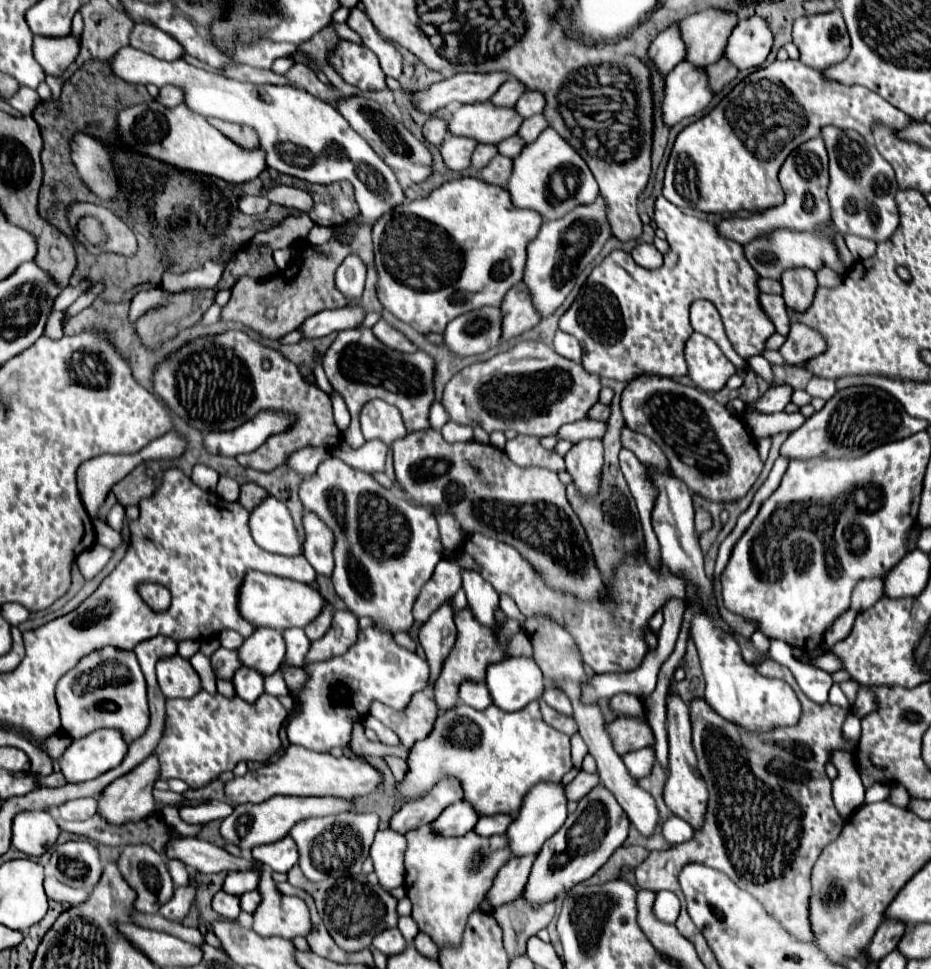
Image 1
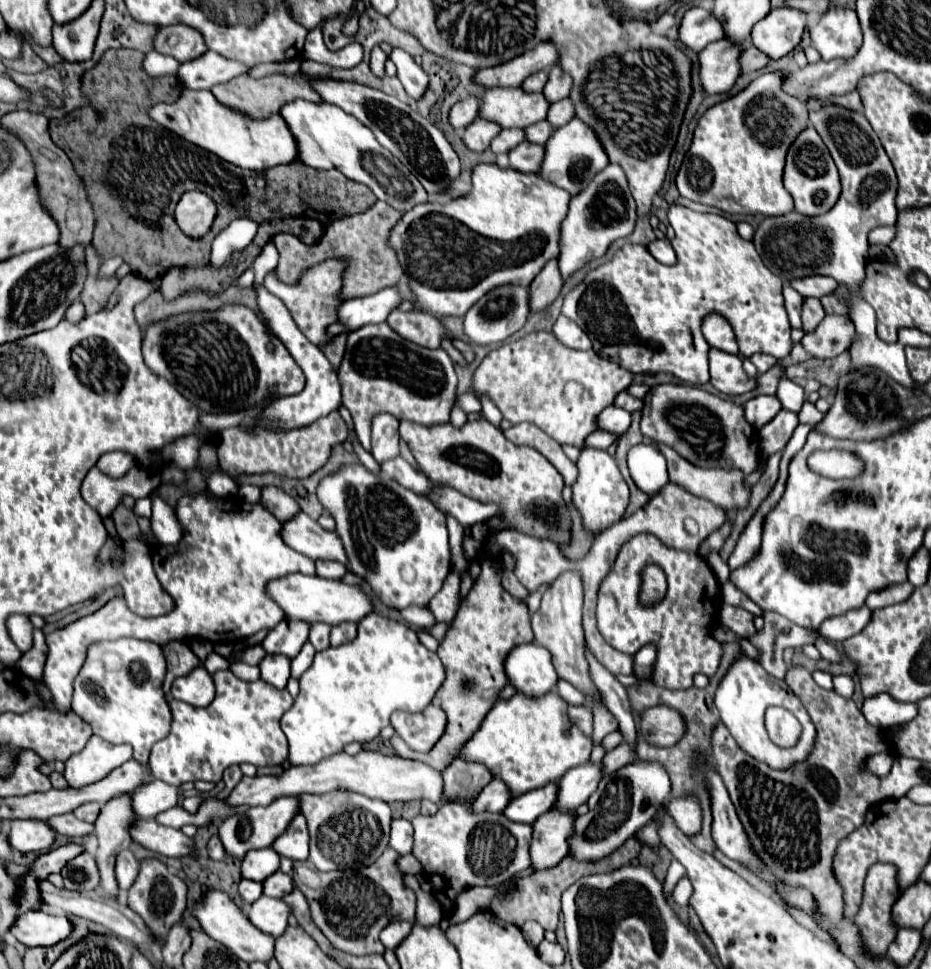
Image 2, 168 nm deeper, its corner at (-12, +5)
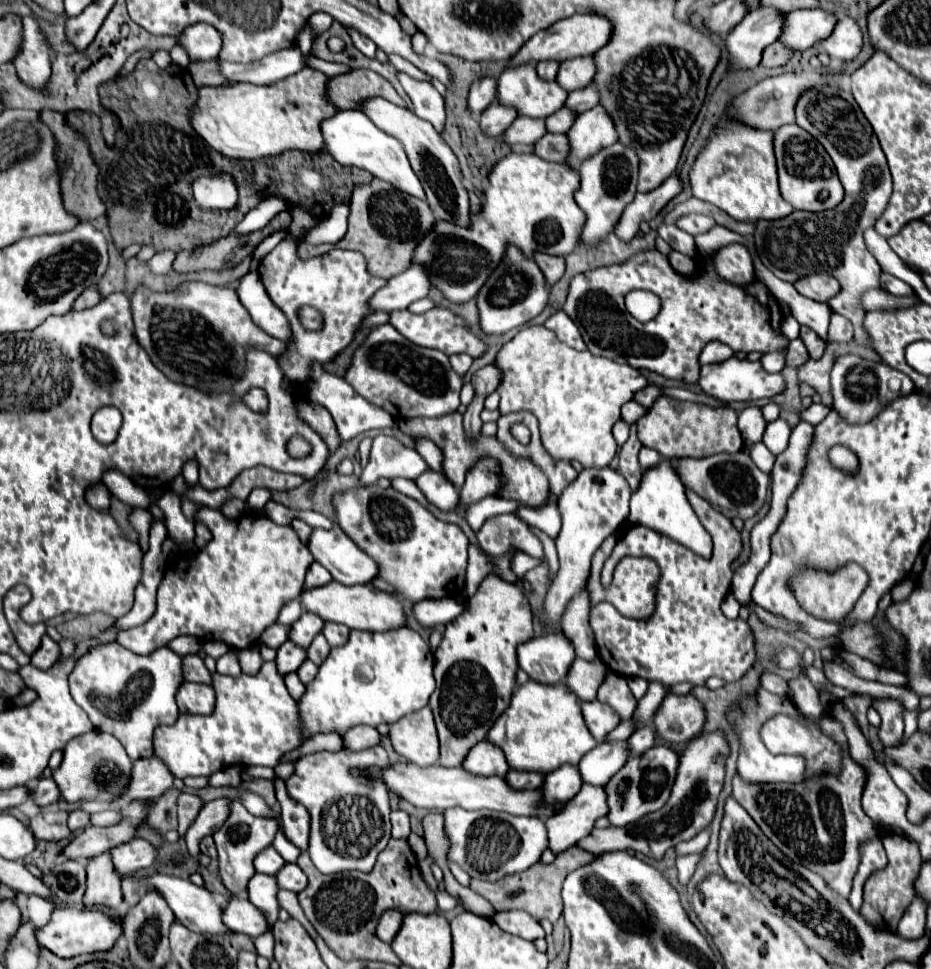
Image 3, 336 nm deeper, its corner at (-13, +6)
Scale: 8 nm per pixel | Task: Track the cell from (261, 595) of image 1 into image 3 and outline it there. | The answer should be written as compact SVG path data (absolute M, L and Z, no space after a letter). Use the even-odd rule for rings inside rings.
M330 582L328 586L302 592L300 600L306 610L318 614L322 620L346 624L348 628L356 628L356 630L384 632L384 630L396 630L396 628L406 626L406 612L404 612L402 602L394 594L382 592L374 588L372 584L344 586L340 582Z

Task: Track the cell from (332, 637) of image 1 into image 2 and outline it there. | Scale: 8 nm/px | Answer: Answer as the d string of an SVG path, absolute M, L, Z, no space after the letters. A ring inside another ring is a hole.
M341 623L331 629L331 647L339 647L345 643L351 643L351 639L357 637L357 623Z

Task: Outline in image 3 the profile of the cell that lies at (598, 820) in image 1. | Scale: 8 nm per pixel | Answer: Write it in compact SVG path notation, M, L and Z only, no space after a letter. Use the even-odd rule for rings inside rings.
M660 744L652 746L652 750L646 750L640 756L632 756L626 766L610 778L606 784L608 792L608 806L610 806L610 824L612 826L626 826L630 822L636 822L644 814L650 814L654 810L660 810L664 802L670 796L672 782L676 778L676 768L678 768L678 750L672 748L670 744Z

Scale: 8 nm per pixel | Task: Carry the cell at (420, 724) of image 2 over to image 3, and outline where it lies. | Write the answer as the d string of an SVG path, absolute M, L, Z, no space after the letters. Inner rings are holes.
M428 706L394 722L390 726L390 740L400 756L420 768L438 764L436 726Z

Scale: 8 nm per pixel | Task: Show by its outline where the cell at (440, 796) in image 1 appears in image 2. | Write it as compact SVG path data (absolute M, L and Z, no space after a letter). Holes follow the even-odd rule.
M453 759L443 771L443 799L445 803L473 799L489 781L491 773L481 763Z

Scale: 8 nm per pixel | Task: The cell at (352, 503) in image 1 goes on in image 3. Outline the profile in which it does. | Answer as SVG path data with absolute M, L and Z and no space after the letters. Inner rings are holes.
M358 486L348 490L348 494L336 494L334 506L340 528L356 542L356 546L380 562L380 578L396 586L404 598L420 602L426 598L456 598L464 594L470 540L460 526L440 522L430 510L394 488L384 490L380 486Z

